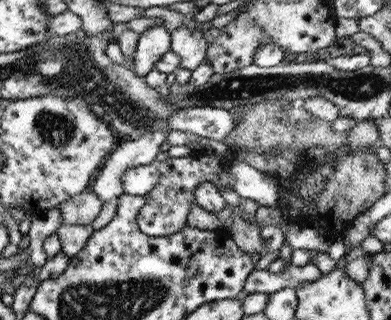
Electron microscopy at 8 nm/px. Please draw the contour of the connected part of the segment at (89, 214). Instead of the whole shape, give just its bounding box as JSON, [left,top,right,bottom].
[56,189,103,224]

